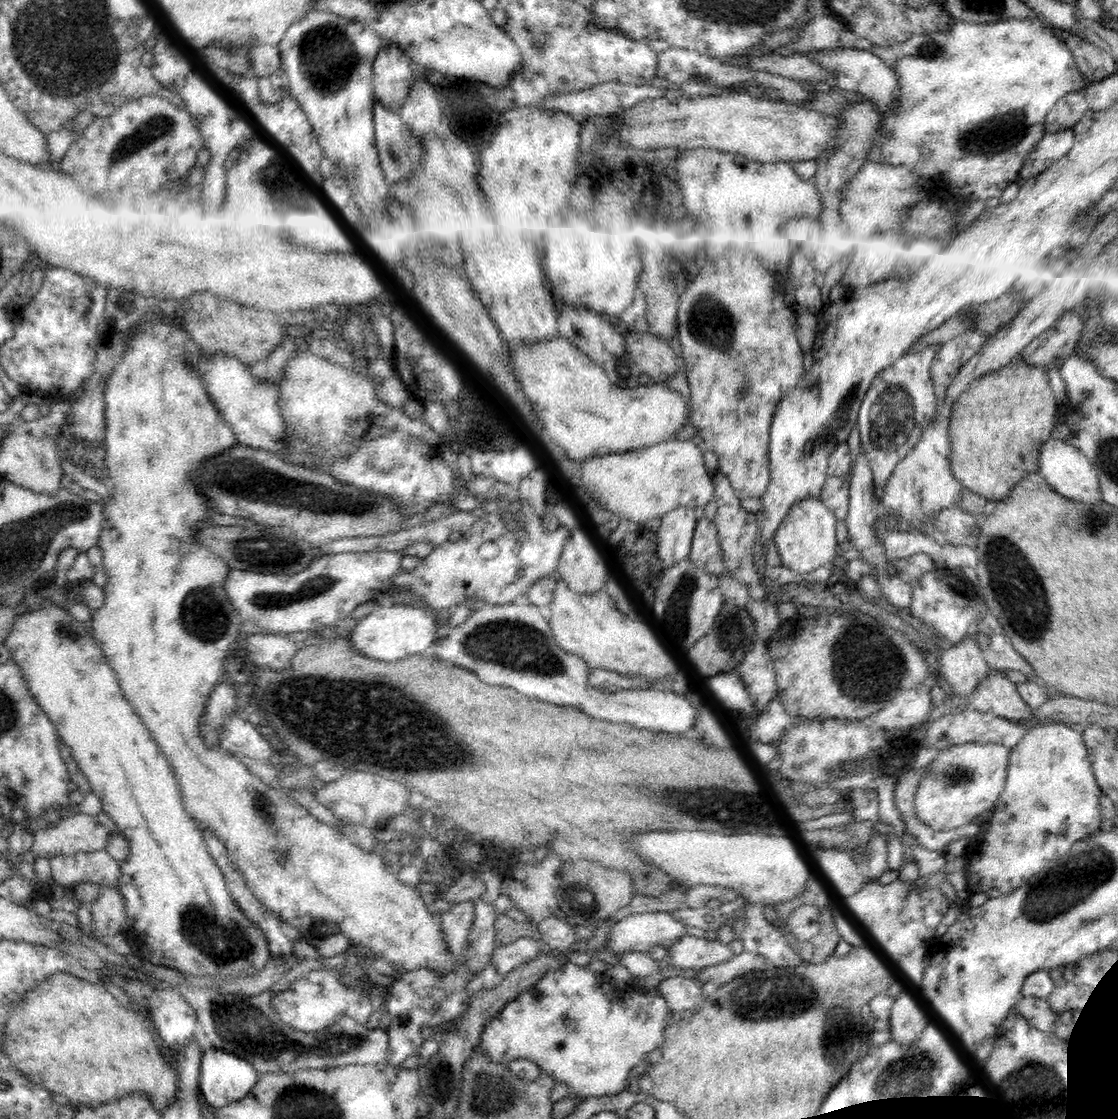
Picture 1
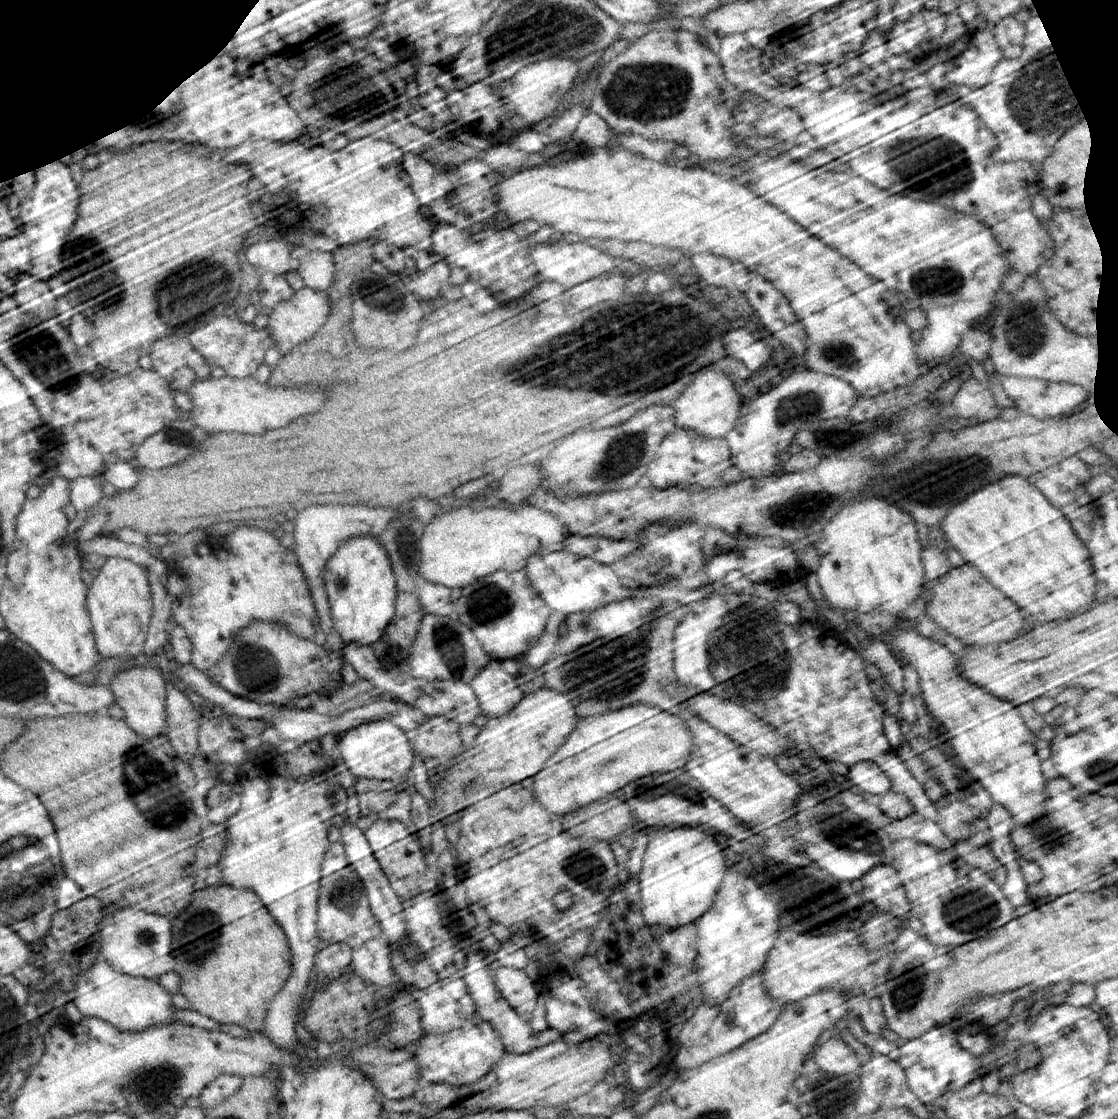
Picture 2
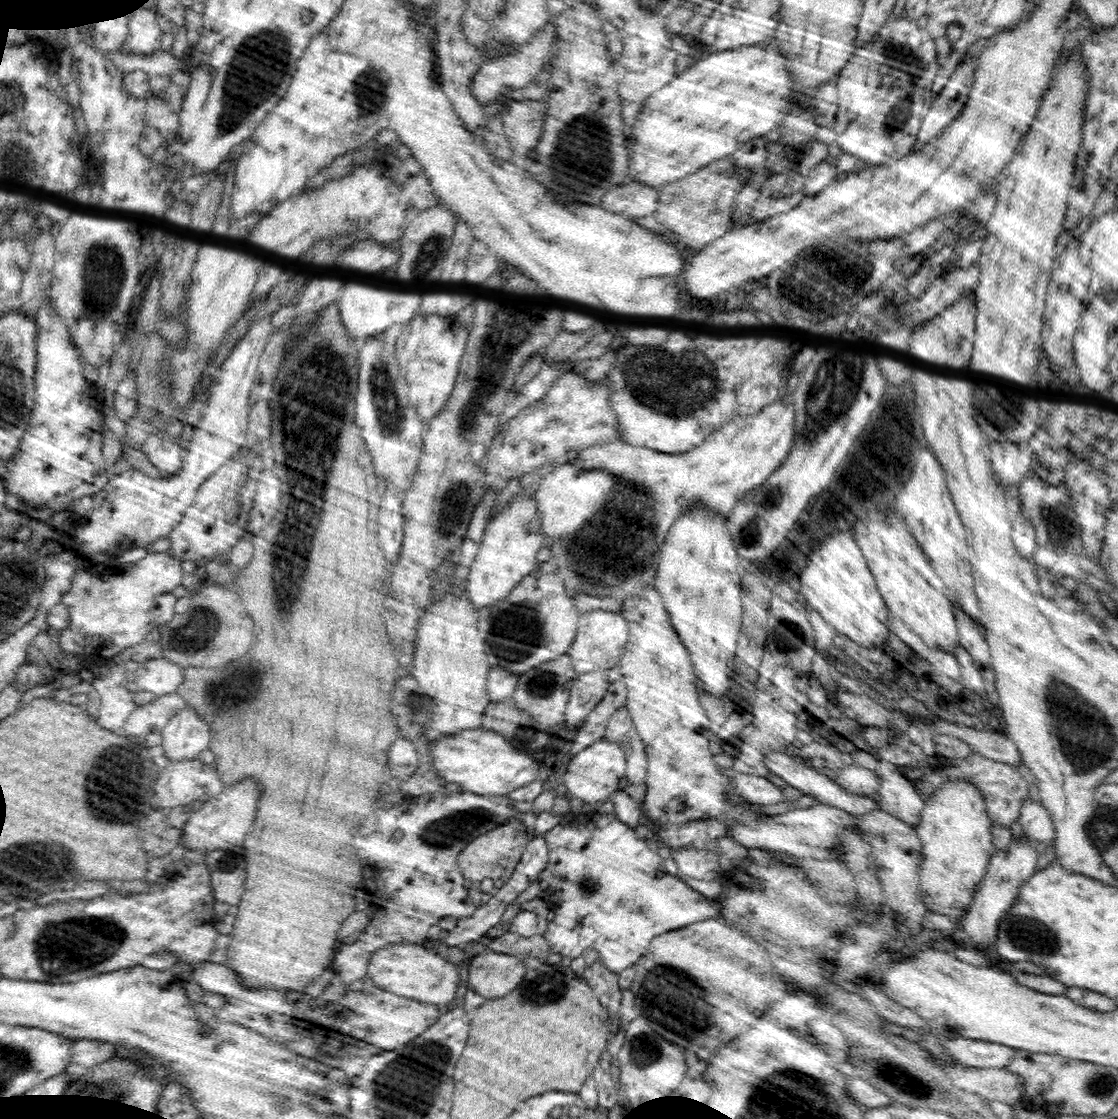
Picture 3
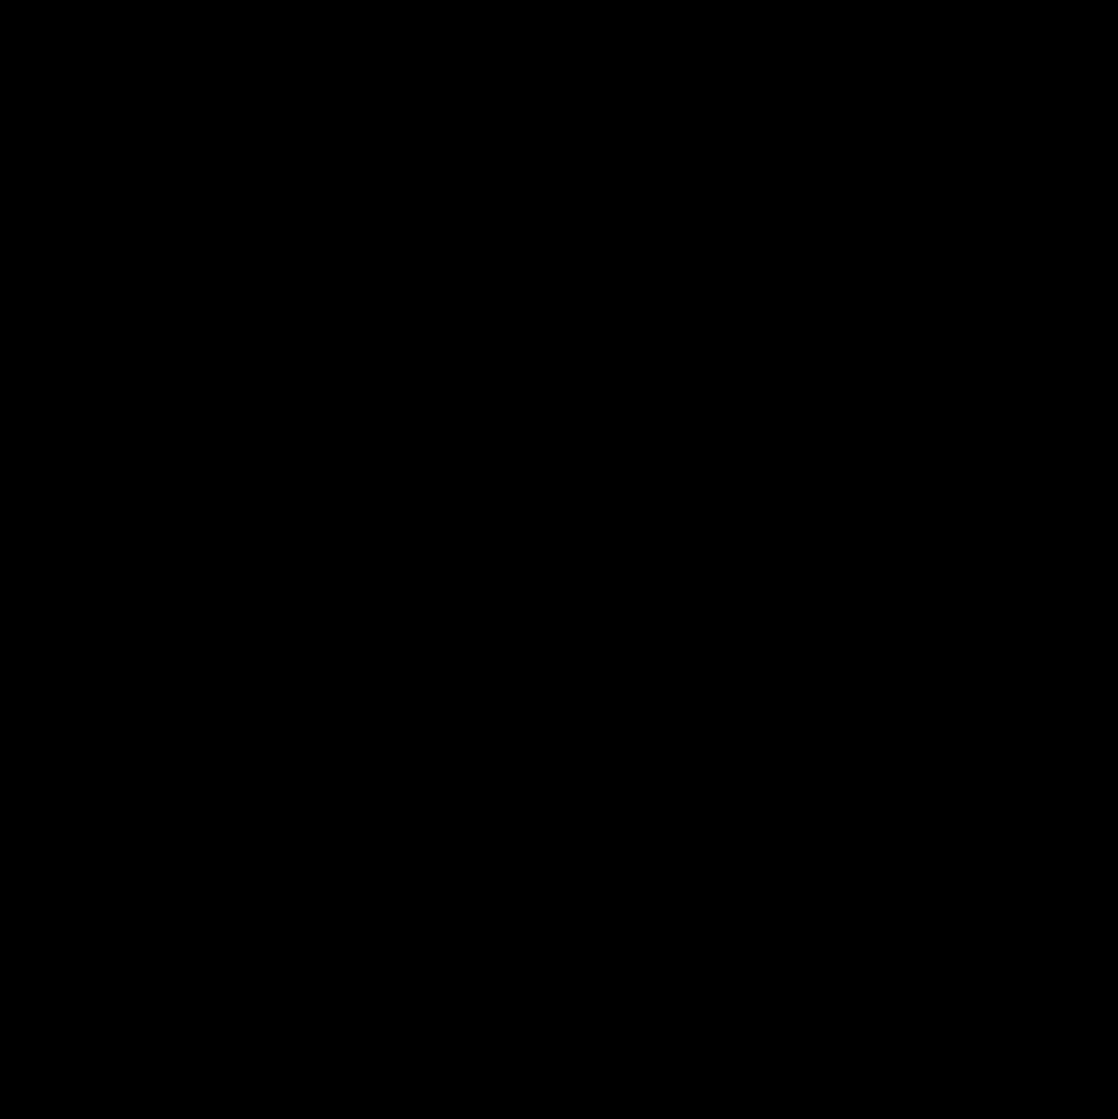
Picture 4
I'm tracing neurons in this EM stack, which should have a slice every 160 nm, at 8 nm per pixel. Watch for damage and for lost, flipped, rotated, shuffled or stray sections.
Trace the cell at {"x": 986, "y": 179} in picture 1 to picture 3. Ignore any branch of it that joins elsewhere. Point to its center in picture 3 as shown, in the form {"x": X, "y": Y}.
{"x": 1090, "y": 935}

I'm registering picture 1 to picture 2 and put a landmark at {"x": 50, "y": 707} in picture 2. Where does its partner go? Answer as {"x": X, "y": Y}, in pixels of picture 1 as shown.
{"x": 1096, "y": 717}

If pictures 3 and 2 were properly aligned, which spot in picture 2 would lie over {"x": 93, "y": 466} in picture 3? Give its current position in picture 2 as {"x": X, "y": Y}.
{"x": 494, "y": 139}

